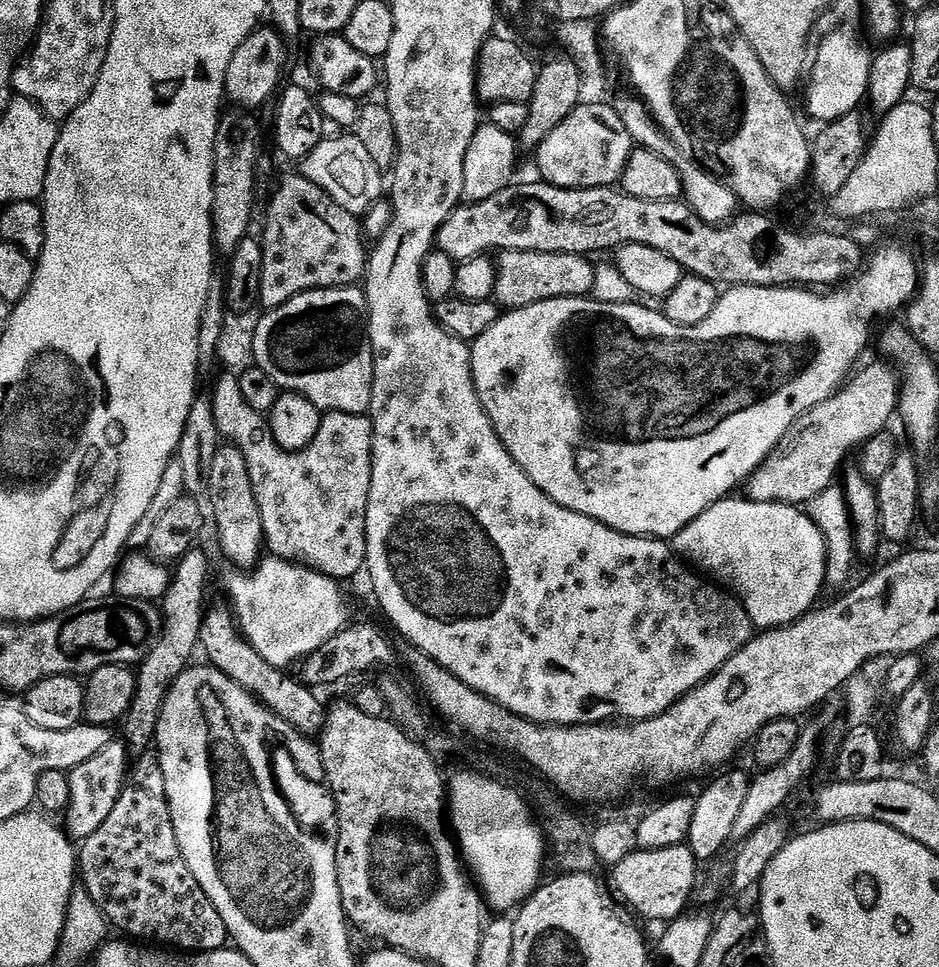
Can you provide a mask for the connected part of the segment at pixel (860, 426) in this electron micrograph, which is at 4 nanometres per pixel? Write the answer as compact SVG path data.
M884 364L861 367L860 376L859 372L853 375L836 395L799 416L794 426L786 430L775 450L748 477L747 499L806 506L822 494L822 490L833 487L837 483L836 471L847 458L848 451L859 449L867 440L885 431L889 427L887 424L897 415L900 380L897 373Z

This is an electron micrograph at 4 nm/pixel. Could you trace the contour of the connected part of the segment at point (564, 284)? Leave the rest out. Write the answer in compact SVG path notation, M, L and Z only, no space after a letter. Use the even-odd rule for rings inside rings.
M502 252L496 260L494 300L501 309L511 310L534 306L543 300L571 296L587 297L596 284L596 272L588 256L565 252Z

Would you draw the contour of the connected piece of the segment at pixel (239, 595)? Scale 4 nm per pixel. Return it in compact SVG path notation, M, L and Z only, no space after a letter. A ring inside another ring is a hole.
M264 558L255 568L247 572L237 571L237 576L232 576L228 580L228 596L230 607L239 623L242 625L242 632L270 662L270 666L281 670L291 669L291 664L299 665L318 650L318 646L326 646L334 634L338 634L342 629L349 627L348 620L348 600L344 597L341 581L333 580L330 576L324 576L315 568L309 568L300 562L281 560L279 558Z

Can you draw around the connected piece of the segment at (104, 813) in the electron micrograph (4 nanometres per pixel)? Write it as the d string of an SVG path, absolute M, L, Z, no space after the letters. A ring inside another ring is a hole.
M113 742L99 754L94 754L94 758L82 762L82 766L68 773L70 802L68 811L62 816L62 827L69 840L87 842L102 827L102 822L106 822L106 818L110 818L110 813L114 811L129 775L130 749L124 742Z

